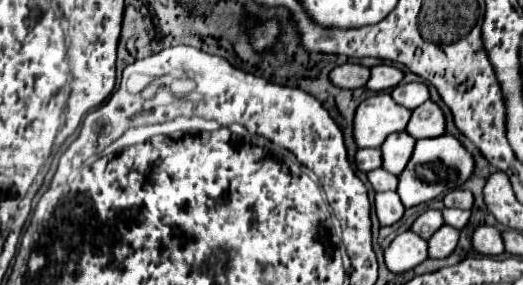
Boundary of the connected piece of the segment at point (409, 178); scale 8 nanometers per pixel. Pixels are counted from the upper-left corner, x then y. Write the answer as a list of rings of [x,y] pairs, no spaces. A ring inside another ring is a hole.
[[[442,135],[434,139],[418,139],[414,155],[400,175],[398,195],[406,207],[414,207],[432,201],[440,193],[448,193],[462,187],[474,175],[474,155],[452,135]]]

